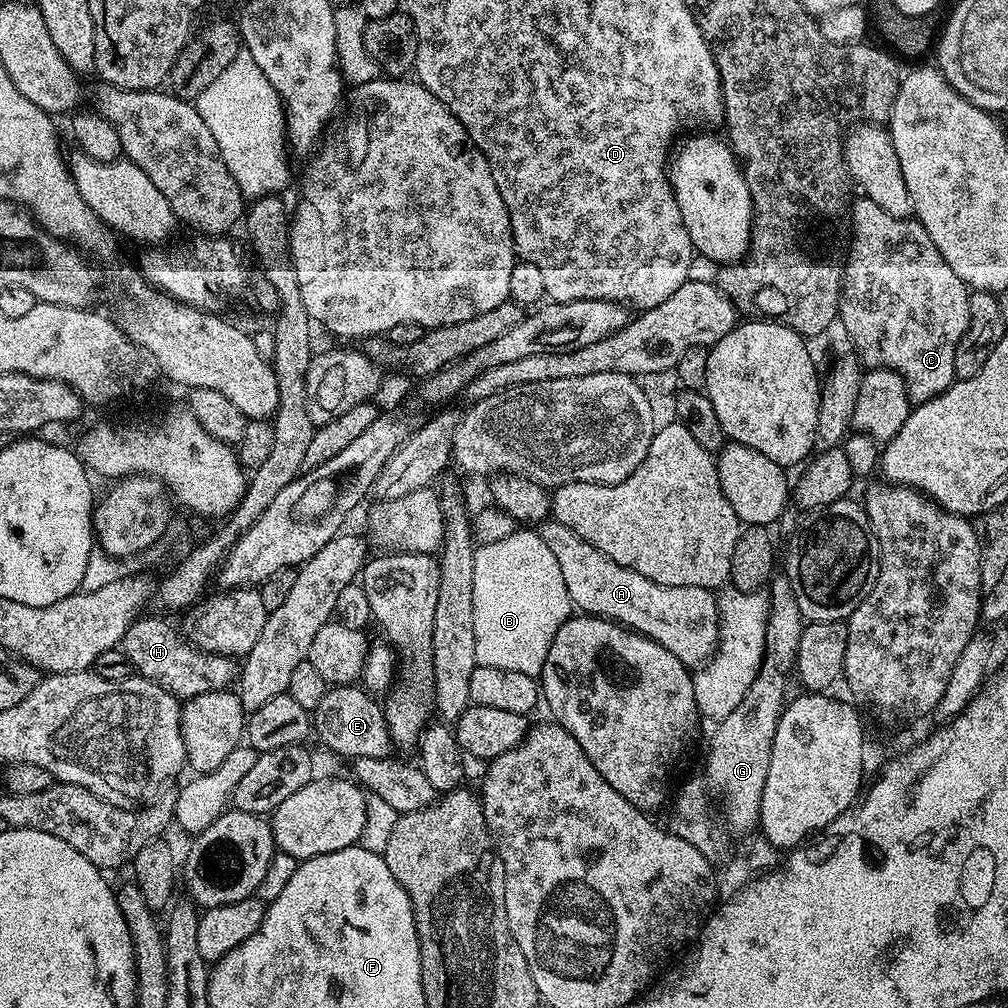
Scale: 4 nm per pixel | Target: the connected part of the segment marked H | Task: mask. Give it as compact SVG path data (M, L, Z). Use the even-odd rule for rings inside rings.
M139 617L122 641L123 655L139 675L162 685L179 700L225 691L237 681L240 666L233 657L204 652L182 636L180 638L164 619L146 617Z

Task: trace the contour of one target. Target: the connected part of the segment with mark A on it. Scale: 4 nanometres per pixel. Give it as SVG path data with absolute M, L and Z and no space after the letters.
M554 518L541 520L538 531L540 537L552 545L554 558L558 558L558 570L562 570L562 582L566 582L566 594L581 613L602 616L605 620L614 620L634 632L641 632L654 642L666 646L666 650L670 650L670 654L674 654L674 658L678 658L678 662L685 664L689 670L703 668L716 655L716 649L720 646L720 602L713 589L702 586L662 586L638 574L638 570L618 566L614 558L606 558L598 546L590 546L582 534L574 534L570 526Z

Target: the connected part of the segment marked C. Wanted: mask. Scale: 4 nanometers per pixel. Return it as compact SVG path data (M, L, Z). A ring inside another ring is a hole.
M860 198L850 209L850 247L844 265L844 290L840 294L839 323L844 323L859 359L869 369L892 368L908 383L913 401L942 394L957 379L956 351L970 326L968 285L950 270L919 220L886 214L878 202Z

